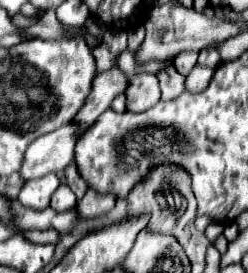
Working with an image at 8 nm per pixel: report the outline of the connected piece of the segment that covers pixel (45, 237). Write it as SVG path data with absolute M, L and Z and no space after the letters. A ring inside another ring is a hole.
M54 229L26 231L24 236L37 244L55 244L59 240L59 233Z

